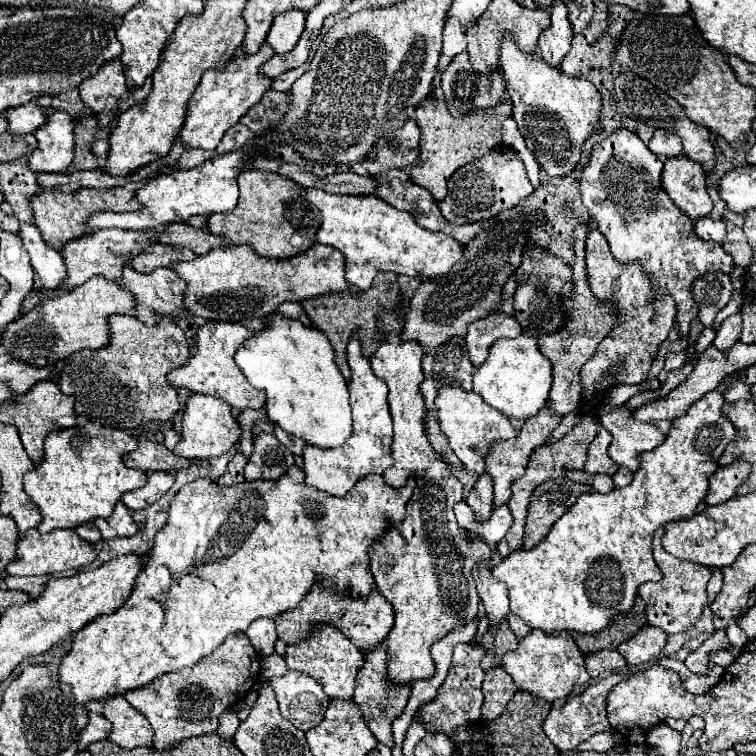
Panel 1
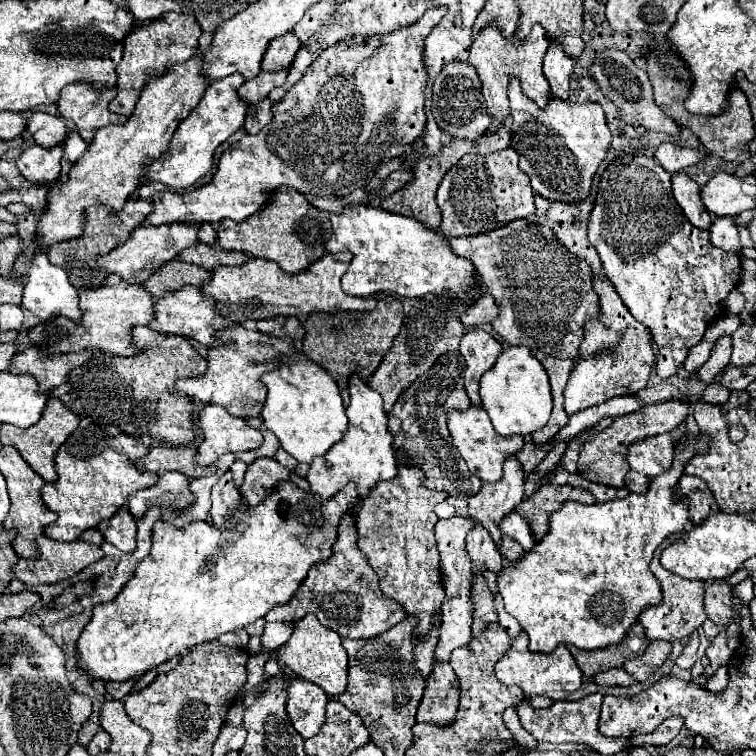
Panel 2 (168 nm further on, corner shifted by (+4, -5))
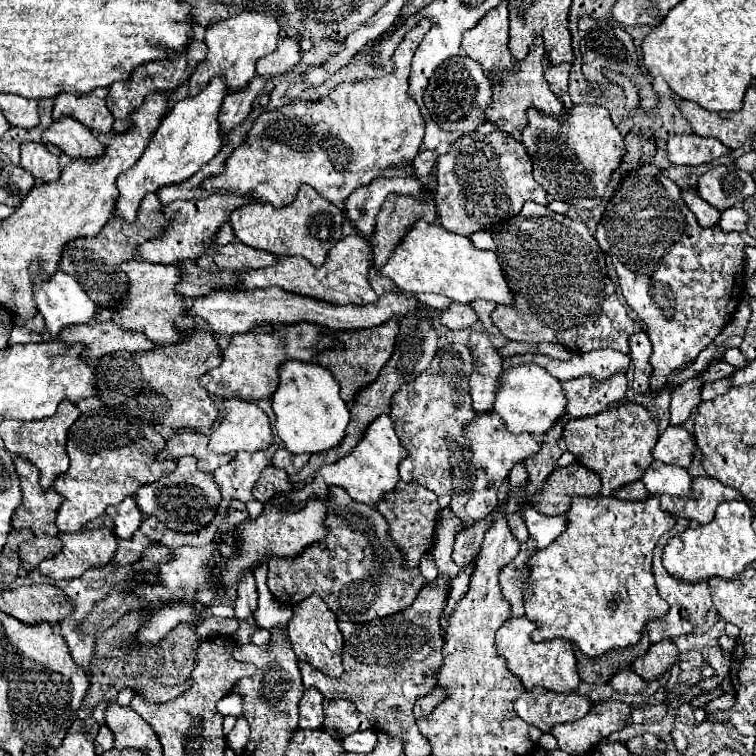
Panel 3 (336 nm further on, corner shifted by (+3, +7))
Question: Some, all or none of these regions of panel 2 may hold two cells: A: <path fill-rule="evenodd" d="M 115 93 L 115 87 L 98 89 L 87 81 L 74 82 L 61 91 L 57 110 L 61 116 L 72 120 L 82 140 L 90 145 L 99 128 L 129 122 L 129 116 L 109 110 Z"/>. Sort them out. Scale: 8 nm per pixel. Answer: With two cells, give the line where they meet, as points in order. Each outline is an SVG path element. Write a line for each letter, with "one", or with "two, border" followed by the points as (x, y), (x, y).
A: one

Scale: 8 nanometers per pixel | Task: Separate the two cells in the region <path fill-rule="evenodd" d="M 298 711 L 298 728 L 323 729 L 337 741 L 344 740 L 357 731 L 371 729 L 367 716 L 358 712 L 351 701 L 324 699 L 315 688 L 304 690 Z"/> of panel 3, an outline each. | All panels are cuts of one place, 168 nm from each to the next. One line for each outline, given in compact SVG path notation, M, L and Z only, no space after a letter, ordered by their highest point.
M315 688L304 690L298 705L298 728L305 730L322 729L324 722L323 700L323 695Z
M346 699L323 700L324 722L322 729L334 738L344 740L346 736L353 735L357 731L371 729L367 716L358 712L351 701Z

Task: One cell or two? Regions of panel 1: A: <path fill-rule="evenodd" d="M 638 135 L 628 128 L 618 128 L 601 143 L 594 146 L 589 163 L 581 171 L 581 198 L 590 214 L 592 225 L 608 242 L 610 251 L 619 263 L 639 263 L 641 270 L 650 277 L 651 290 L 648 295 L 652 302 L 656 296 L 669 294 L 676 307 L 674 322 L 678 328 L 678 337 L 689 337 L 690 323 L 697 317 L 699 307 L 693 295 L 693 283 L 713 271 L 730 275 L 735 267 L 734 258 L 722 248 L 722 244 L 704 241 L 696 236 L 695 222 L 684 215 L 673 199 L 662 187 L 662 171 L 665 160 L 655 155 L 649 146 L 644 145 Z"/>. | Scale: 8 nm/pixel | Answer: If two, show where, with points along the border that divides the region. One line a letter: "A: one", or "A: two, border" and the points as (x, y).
A: one

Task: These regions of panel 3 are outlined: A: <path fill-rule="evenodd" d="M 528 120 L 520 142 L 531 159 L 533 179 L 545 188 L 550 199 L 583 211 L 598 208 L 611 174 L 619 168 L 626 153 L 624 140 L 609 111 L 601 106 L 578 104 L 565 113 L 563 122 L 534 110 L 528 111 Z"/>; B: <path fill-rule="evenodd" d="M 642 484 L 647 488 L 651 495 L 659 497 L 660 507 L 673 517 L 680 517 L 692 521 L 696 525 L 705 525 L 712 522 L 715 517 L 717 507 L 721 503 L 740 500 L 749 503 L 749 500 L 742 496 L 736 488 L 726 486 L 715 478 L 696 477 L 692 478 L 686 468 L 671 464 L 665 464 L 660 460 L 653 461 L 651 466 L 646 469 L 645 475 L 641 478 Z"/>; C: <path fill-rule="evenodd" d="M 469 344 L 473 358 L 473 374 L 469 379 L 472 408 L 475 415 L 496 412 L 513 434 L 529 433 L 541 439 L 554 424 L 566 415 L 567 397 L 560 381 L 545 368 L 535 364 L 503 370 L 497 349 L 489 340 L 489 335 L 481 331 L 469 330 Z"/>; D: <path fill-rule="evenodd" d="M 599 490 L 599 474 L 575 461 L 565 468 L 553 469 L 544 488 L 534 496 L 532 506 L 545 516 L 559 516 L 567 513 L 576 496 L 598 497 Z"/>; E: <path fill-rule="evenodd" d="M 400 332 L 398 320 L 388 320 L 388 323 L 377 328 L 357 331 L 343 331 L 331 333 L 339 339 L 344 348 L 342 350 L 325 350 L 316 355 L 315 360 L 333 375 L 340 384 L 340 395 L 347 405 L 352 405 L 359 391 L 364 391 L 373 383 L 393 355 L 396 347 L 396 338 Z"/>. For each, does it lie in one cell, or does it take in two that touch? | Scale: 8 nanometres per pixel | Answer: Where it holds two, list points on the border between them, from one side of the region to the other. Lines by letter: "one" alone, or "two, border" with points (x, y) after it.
A: one
B: two, border (692, 478), (691, 491), (688, 494), (683, 496), (661, 493), (658, 496)
C: two, border (503, 370), (500, 374), (494, 399), (494, 411)
D: one
E: one

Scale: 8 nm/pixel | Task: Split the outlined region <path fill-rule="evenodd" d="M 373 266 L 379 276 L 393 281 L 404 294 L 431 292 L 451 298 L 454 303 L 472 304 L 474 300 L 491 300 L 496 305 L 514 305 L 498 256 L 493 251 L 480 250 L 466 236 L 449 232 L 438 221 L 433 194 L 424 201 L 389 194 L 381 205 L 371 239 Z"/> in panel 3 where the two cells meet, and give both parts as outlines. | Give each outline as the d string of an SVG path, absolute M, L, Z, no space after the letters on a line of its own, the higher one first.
M429 193L424 201L412 198L412 196L403 196L402 194L389 194L381 205L375 225L375 233L371 239L374 257L373 266L378 273L382 266L387 264L389 258L393 255L397 246L403 241L405 234L410 232L411 227L419 220L425 220L428 224L438 223L438 215L433 194Z
M419 220L411 227L410 232L405 234L401 244L393 252L387 264L382 266L379 276L386 277L389 282L393 281L404 294L417 294L431 292L451 298L454 303L472 304L474 300L491 300L496 305L514 305L514 296L509 289L498 256L493 251L480 250L466 236L449 232L439 222L428 224L425 220Z

